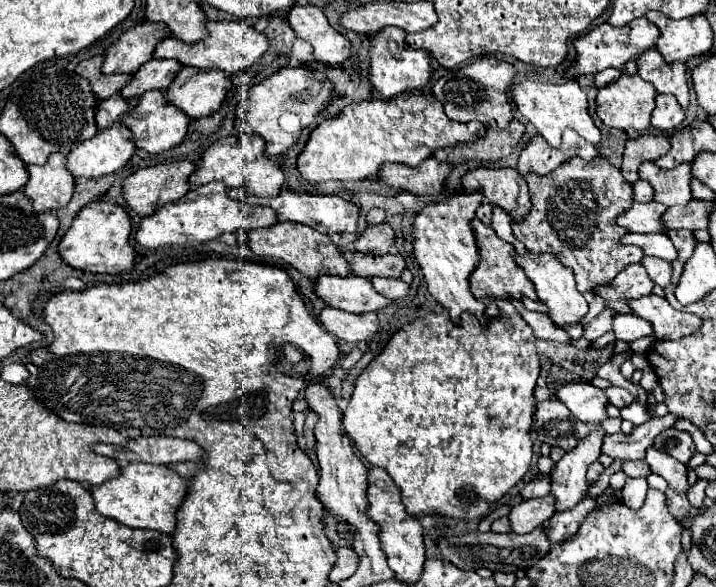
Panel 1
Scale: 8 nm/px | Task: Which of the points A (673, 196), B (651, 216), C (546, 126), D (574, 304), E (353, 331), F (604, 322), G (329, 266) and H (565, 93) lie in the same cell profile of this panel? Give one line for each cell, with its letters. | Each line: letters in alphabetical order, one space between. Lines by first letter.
A
B
C H
D
E
F
G

